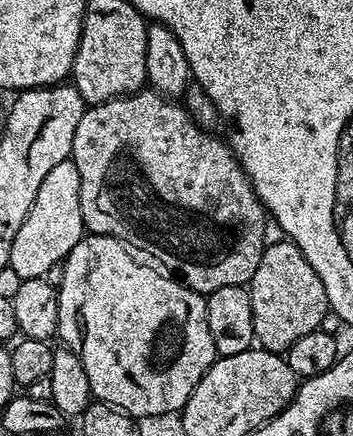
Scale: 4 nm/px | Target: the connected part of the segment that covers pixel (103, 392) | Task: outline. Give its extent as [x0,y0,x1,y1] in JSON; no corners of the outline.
[58,234,217,417]

